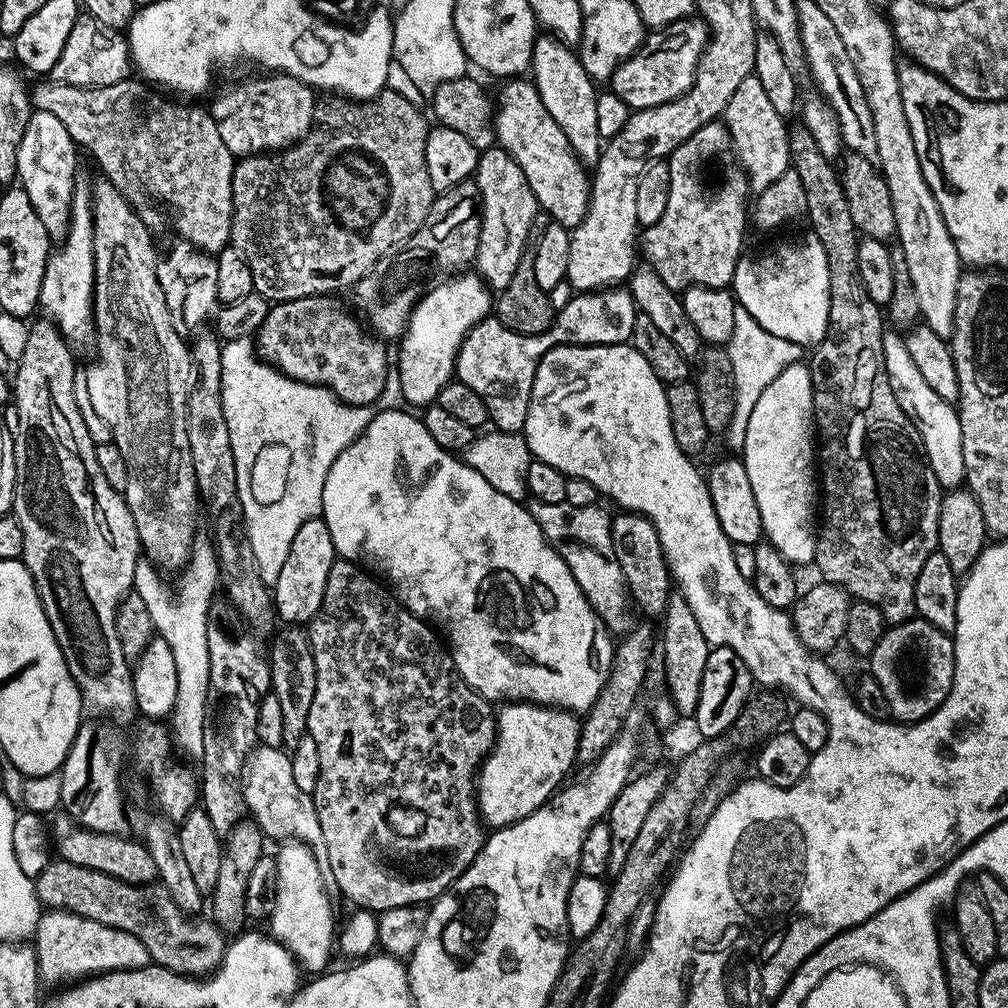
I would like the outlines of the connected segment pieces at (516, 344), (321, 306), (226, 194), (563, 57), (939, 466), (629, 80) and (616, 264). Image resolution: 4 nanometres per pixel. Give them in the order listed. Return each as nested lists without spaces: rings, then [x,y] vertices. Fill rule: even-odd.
[[[489,318],[468,331],[458,350],[454,376],[484,399],[489,421],[499,431],[523,433],[534,374],[543,356],[549,355],[561,339],[558,328],[559,324],[542,336],[523,336],[507,328],[501,320]]]
[[[331,295],[273,303],[254,337],[257,353],[265,364],[298,382],[330,389],[344,404],[375,405],[390,375],[386,344],[349,312]]]
[[[129,78],[114,86],[105,88],[79,88],[69,84],[32,84],[30,99],[37,112],[49,112],[66,126],[70,138],[78,146],[84,144],[102,144],[96,156],[104,164],[116,168],[124,164],[128,156],[132,161],[129,168],[144,183],[148,192],[153,192],[164,204],[172,207],[176,215],[176,228],[183,239],[209,254],[219,254],[229,247],[232,238],[232,169],[234,157],[226,150],[222,134],[218,134],[216,119],[211,111],[200,108],[187,108],[184,104],[171,104],[168,100],[159,100],[156,96],[147,96],[143,88]]]
[[[547,34],[537,35],[532,46],[530,76],[542,98],[542,106],[550,110],[550,118],[558,122],[581,164],[595,166],[602,151],[600,108],[596,105],[597,85],[586,74],[579,55],[569,45],[561,44]]]
[[[885,331],[882,350],[884,369],[894,390],[894,398],[898,398],[898,406],[902,406],[902,410],[918,430],[924,443],[928,465],[930,470],[934,470],[934,478],[938,478],[941,489],[951,490],[961,487],[965,483],[965,478],[959,411],[942,398],[938,398],[938,393],[922,379],[922,373],[915,368],[914,361],[910,359],[910,350],[906,350],[904,336],[899,331]]]
[[[689,18],[680,20],[677,24],[670,24],[663,30],[656,30],[651,33],[641,44],[639,52],[636,52],[623,64],[612,76],[610,87],[616,91],[616,96],[624,104],[629,104],[629,109],[642,109],[648,107],[662,106],[671,100],[686,94],[691,90],[695,81],[696,67],[700,62],[700,56],[708,45],[710,33],[708,25],[700,18]]]
[[[612,214],[604,230],[590,230],[590,220],[571,229],[568,283],[577,293],[599,292],[623,285],[638,264],[638,218],[630,214]]]

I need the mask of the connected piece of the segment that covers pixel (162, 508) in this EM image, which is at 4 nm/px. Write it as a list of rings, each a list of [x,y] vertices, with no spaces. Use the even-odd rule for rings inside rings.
[[[108,180],[92,184],[92,221],[92,323],[96,361],[89,366],[88,377],[85,380],[83,377],[82,388],[88,391],[85,392],[86,398],[90,406],[98,410],[98,418],[111,428],[111,443],[116,444],[118,450],[122,450],[122,458],[126,458],[126,490],[122,495],[130,514],[134,514],[134,526],[138,526],[143,555],[157,569],[176,574],[188,563],[192,544],[198,535],[198,493],[190,458],[190,438],[186,438],[186,402],[188,383],[192,380],[192,354],[185,337],[174,330],[170,310],[166,310],[166,298],[156,273],[158,251],[152,245],[152,236],[147,226],[136,217],[135,210],[128,205],[127,198]]]

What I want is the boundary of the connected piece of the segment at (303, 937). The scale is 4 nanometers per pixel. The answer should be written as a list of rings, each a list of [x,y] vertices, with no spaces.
[[[284,842],[275,849],[278,886],[274,894],[274,910],[270,917],[271,935],[291,952],[297,963],[310,974],[327,969],[330,952],[338,936],[338,920],[332,917],[326,881],[318,870],[318,862],[308,847],[299,842]]]

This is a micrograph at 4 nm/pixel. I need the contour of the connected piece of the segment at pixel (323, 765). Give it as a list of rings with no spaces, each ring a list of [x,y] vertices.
[[[343,558],[333,562],[330,566],[330,578],[326,578],[326,594],[322,598],[322,606],[307,629],[316,667],[316,689],[314,703],[310,705],[307,735],[312,736],[318,746],[320,773],[316,790],[312,793],[312,801],[316,807],[318,822],[322,826],[326,854],[330,858],[331,883],[337,884],[341,894],[350,903],[356,904],[352,906],[379,914],[394,906],[427,905],[442,895],[471,866],[480,852],[486,839],[486,828],[480,819],[476,778],[485,756],[496,743],[496,712],[489,701],[477,694],[456,673],[456,663],[452,661],[449,649],[441,641],[441,645],[436,641],[435,634],[431,632],[433,629],[425,621],[419,620],[409,608],[404,607],[395,595],[385,591],[375,575],[367,571],[359,572],[356,568],[359,567],[353,561]]]

